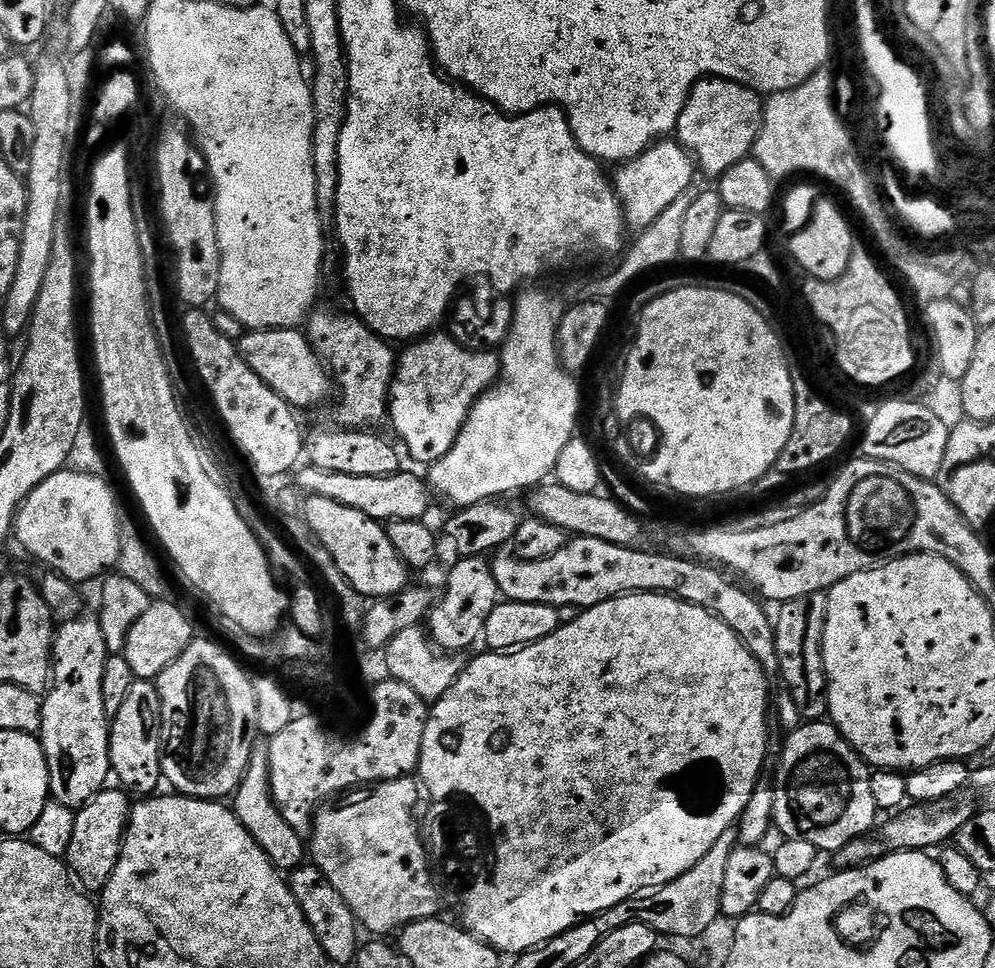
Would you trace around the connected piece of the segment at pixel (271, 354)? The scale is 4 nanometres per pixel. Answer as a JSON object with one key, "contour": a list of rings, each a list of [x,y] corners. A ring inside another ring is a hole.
{"contour":[[[261,328],[248,330],[238,341],[240,357],[293,409],[312,408],[328,396],[330,373],[322,363],[320,356],[312,349],[307,335],[296,328]]]}

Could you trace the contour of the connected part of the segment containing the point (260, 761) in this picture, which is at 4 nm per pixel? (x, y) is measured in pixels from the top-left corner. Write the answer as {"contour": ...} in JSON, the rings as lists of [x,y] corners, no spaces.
{"contour":[[[264,746],[253,747],[252,757],[248,763],[246,774],[242,778],[239,788],[236,789],[230,800],[230,807],[236,816],[246,826],[246,830],[262,846],[262,850],[270,858],[274,867],[281,870],[291,870],[299,868],[306,860],[306,840],[299,836],[282,818],[280,807],[276,805],[276,800],[270,790],[270,766],[268,765],[268,749]]]}

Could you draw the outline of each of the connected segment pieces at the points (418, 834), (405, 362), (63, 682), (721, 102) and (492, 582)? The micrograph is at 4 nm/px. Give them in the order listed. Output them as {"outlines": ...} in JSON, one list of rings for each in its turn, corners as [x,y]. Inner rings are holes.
{"outlines":[[[[412,776],[397,780],[385,780],[383,784],[356,790],[335,802],[329,802],[316,810],[310,833],[310,860],[326,874],[330,886],[342,894],[357,921],[372,934],[403,930],[420,920],[439,917],[440,892],[432,881],[433,869],[422,839],[422,828],[416,825],[416,803],[421,789]]],[[[429,334],[415,342],[398,356],[398,363],[392,378],[390,393],[390,421],[398,435],[404,439],[408,452],[423,466],[437,464],[454,446],[458,434],[468,417],[468,411],[475,406],[482,393],[487,392],[500,378],[500,358],[495,351],[465,348],[459,340],[448,336]]],[[[81,614],[74,620],[63,621],[54,636],[52,646],[52,676],[50,687],[43,697],[42,726],[38,739],[48,763],[48,790],[53,801],[79,810],[105,791],[107,780],[112,776],[110,762],[110,717],[106,714],[106,702],[102,702],[102,680],[109,658],[106,638],[95,615]]],[[[710,76],[699,80],[680,115],[678,143],[708,176],[719,178],[753,151],[764,121],[761,97],[744,84]]],[[[483,555],[467,556],[458,561],[448,572],[448,589],[444,597],[426,617],[426,628],[430,639],[437,649],[448,654],[463,653],[463,648],[479,641],[484,634],[486,618],[490,618],[490,610],[501,603],[500,587],[492,573],[492,565]]]]}

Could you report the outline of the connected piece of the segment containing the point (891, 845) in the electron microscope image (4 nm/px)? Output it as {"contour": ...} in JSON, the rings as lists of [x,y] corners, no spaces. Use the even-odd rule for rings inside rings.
{"contour":[[[956,802],[921,804],[897,811],[889,819],[893,820],[881,830],[880,836],[873,835],[871,838],[852,840],[841,852],[835,853],[835,867],[840,870],[859,868],[871,861],[879,860],[881,856],[887,856],[889,852],[923,852],[947,845],[956,837],[958,830],[962,830],[962,826],[966,826],[966,822],[974,815],[974,808],[970,805],[952,803]]]}

